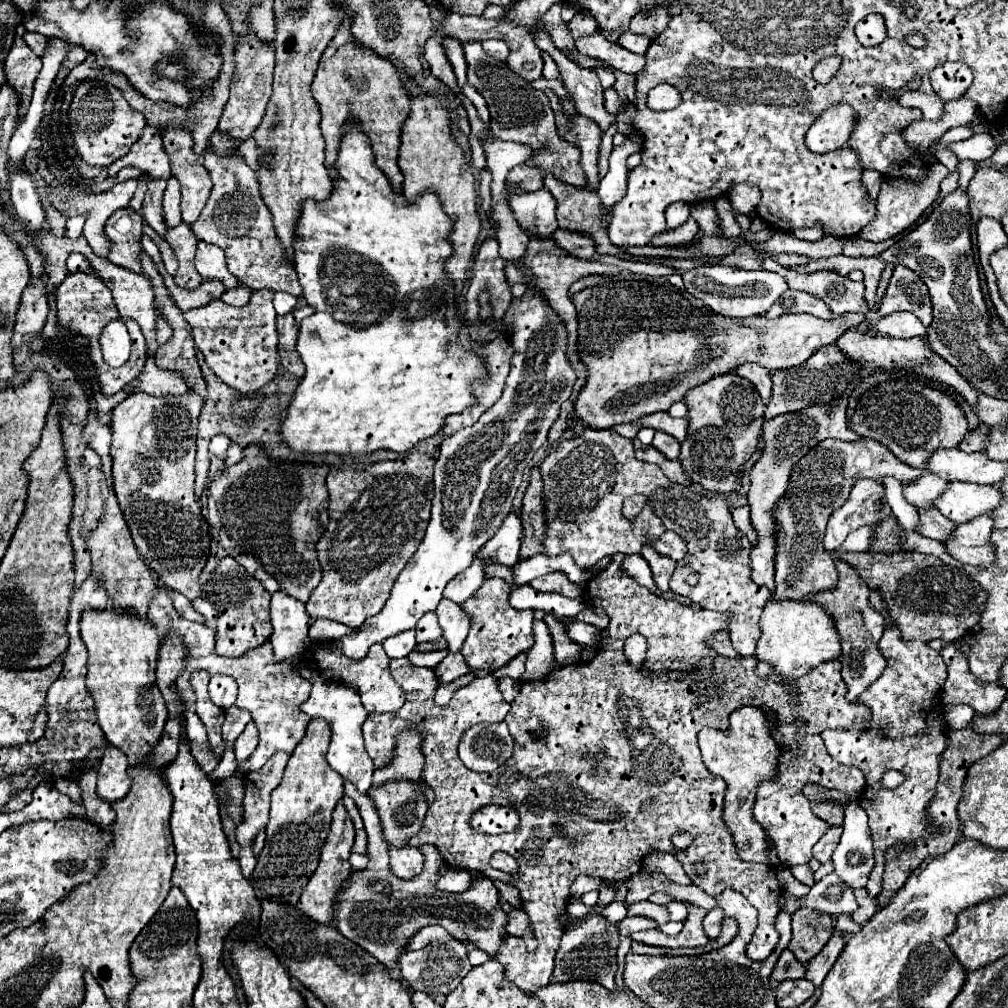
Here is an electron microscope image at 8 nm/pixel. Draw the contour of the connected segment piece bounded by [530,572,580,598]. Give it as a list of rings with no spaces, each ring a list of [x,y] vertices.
[[[550,572],[538,580],[532,580],[530,586],[538,592],[560,592],[566,596],[568,592],[568,598],[578,598],[580,596],[580,588],[576,584],[572,584],[566,576],[558,574],[558,572]]]

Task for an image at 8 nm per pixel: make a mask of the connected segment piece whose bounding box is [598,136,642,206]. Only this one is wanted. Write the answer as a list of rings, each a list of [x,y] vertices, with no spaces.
[[[626,136],[624,144],[620,144],[612,150],[612,154],[610,154],[610,172],[598,184],[602,204],[614,206],[622,200],[622,196],[626,194],[626,176],[628,176],[626,160],[628,160],[630,154],[640,152],[640,150],[642,150],[640,142],[630,138],[630,136]]]

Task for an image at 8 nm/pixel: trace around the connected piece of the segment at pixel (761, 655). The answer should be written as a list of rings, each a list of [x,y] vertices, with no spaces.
[[[770,600],[764,606],[762,636],[756,646],[756,658],[778,668],[786,678],[800,678],[826,660],[836,660],[842,652],[838,630],[832,616],[816,602],[810,600]]]

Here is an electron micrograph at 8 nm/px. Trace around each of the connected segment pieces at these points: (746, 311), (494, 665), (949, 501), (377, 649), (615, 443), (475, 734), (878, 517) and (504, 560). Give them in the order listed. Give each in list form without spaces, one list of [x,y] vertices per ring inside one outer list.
[[[698,266],[682,274],[686,290],[702,300],[708,308],[718,312],[720,316],[730,318],[748,318],[748,316],[760,316],[772,308],[772,304],[782,296],[782,292],[788,290],[788,284],[782,276],[774,272],[754,272],[754,270],[740,270],[732,266]]]
[[[490,578],[486,580],[486,584],[482,584],[482,588],[478,588],[474,596],[470,596],[470,600],[462,604],[464,612],[470,614],[470,622],[472,622],[468,638],[462,646],[464,660],[472,672],[498,670],[518,654],[528,651],[534,643],[532,632],[534,612],[530,609],[512,608],[508,604],[510,592],[512,588],[502,578]]]
[[[950,482],[948,488],[934,500],[942,516],[960,524],[980,514],[992,512],[1002,502],[1002,494],[994,486],[974,482]]]
[[[314,644],[316,648],[316,672],[320,672],[320,676],[324,678],[324,682],[344,682],[344,684],[352,684],[358,688],[358,692],[362,694],[362,702],[366,712],[398,712],[406,700],[404,690],[392,680],[390,674],[390,658],[386,656],[382,644],[374,644],[368,652],[368,656],[364,660],[348,660],[346,656],[340,656],[338,652],[332,652],[328,644],[320,644],[320,648]]]
[[[584,430],[582,436],[570,438],[560,442],[542,462],[540,466],[542,478],[544,478],[544,506],[546,506],[546,556],[554,556],[560,552],[568,552],[576,564],[584,570],[592,568],[600,558],[614,556],[618,552],[622,554],[636,554],[640,552],[642,538],[644,536],[660,536],[664,532],[662,522],[648,515],[637,515],[636,522],[630,524],[626,518],[622,518],[622,502],[626,496],[640,494],[640,492],[652,492],[658,486],[668,488],[670,480],[662,474],[662,470],[656,464],[640,462],[634,456],[632,440],[622,438],[614,430]]]
[[[504,722],[474,724],[460,738],[460,758],[474,772],[492,772],[512,756],[514,740]]]
[[[854,480],[850,498],[838,508],[826,526],[824,548],[828,552],[842,546],[846,536],[860,526],[874,526],[890,516],[890,506],[884,498],[882,484],[874,480]]]
[[[510,512],[494,538],[482,548],[482,556],[490,558],[494,556],[500,564],[512,566],[520,560],[520,544],[522,544],[522,518],[518,512]]]

